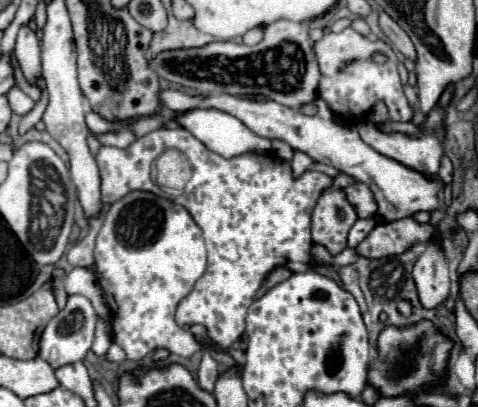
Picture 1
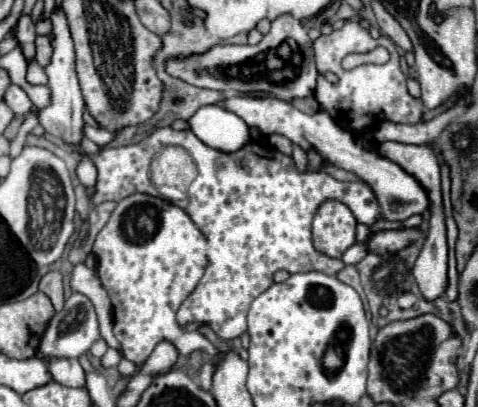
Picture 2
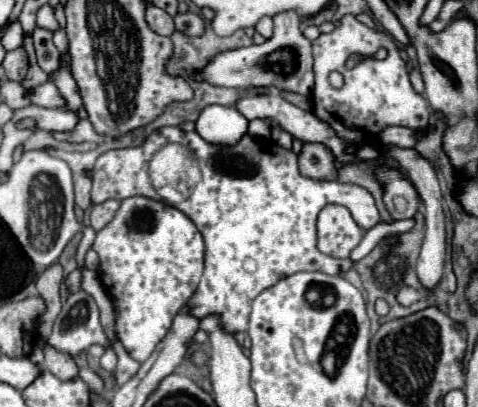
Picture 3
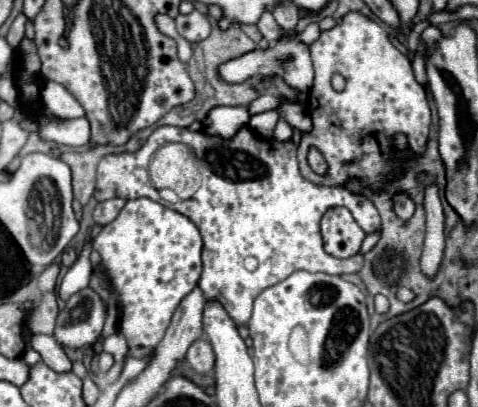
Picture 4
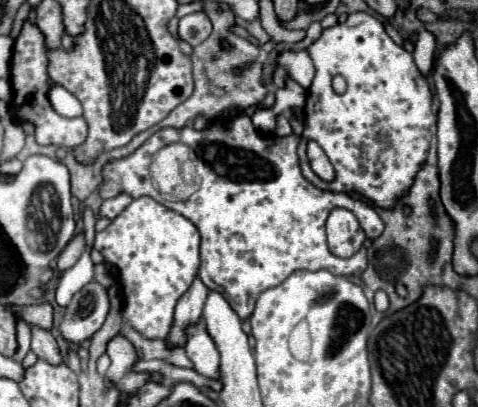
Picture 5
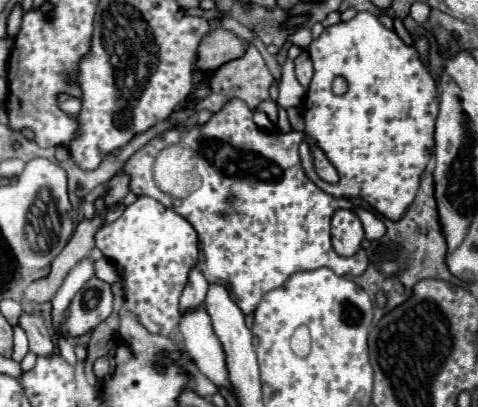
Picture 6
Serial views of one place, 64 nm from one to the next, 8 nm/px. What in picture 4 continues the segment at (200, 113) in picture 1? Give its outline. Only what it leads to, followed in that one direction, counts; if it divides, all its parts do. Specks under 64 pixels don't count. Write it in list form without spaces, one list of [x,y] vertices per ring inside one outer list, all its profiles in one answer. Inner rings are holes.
[[[218,106],[212,108],[208,118],[202,122],[202,126],[208,134],[232,138],[244,124],[248,124],[248,120],[250,120],[250,112],[246,106],[236,106],[236,108]]]

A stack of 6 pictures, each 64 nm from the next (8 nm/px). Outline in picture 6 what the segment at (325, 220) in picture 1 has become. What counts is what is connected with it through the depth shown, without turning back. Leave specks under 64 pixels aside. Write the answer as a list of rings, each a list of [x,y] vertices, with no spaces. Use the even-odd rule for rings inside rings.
[[[338,210],[332,218],[332,244],[336,254],[354,256],[364,238],[362,224],[352,210]]]

